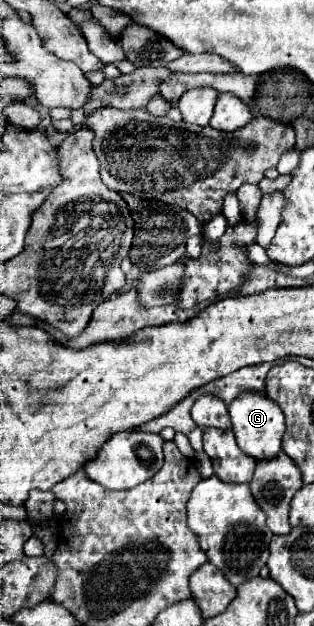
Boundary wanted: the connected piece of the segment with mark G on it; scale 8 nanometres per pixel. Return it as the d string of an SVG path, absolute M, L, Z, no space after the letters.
M242 392L236 396L236 400L230 402L228 406L230 420L232 420L232 430L236 434L238 446L252 458L262 460L262 458L272 458L278 456L282 450L282 436L286 430L286 418L282 408L270 400L264 392Z

